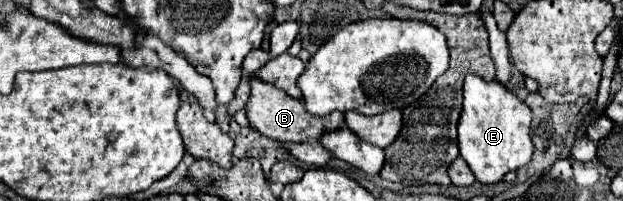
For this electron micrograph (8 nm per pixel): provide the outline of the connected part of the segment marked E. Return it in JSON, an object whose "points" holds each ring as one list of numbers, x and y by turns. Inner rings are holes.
{"points":[[476,74,464,80,464,108,458,120,460,156,466,160,476,180,482,184,500,182,510,170,518,170,532,160,530,108,498,82,486,82]]}

